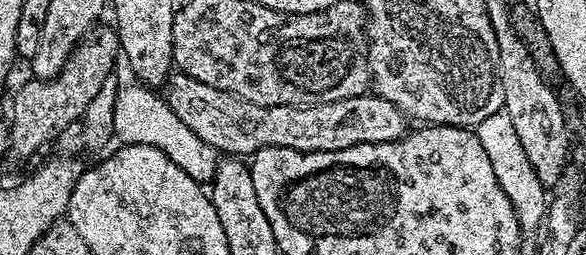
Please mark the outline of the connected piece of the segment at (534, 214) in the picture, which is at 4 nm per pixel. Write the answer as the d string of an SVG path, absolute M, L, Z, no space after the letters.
M503 110L490 114L490 118L477 124L474 131L490 158L490 164L494 166L498 182L519 214L521 229L529 230L528 228L536 227L539 229L548 211L550 196L546 191L546 185L538 178L526 150L522 148L522 142L518 142L510 114Z

